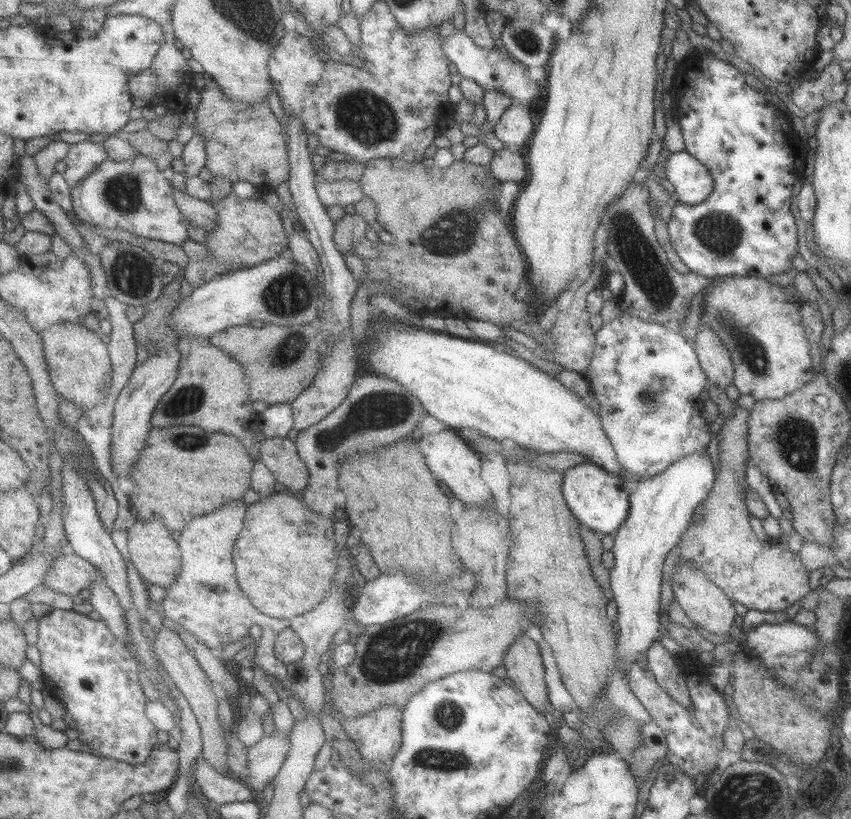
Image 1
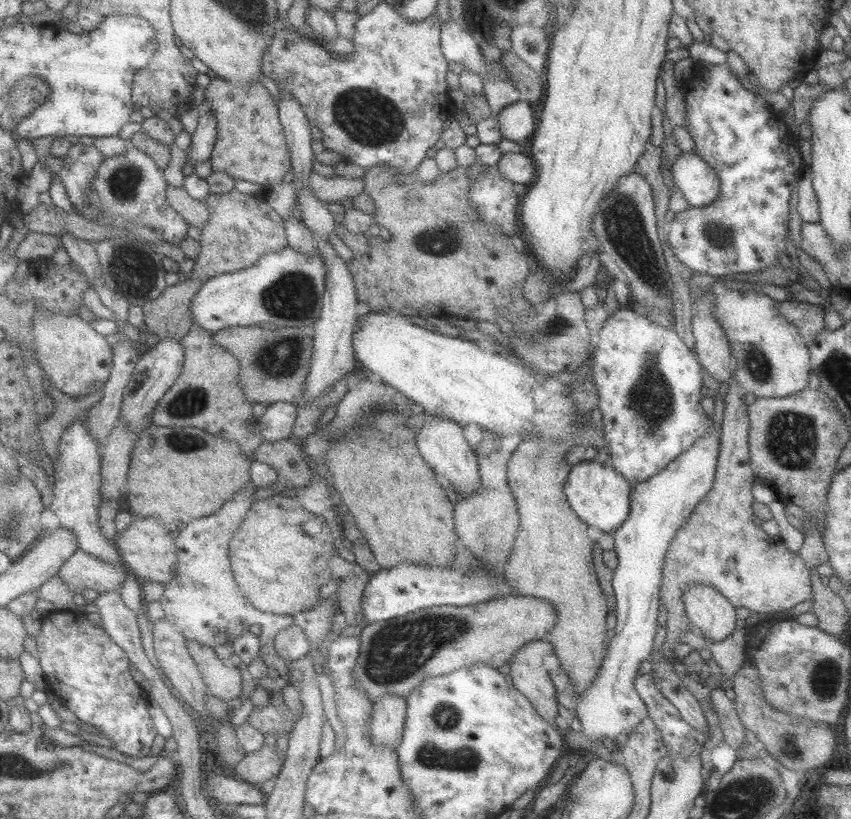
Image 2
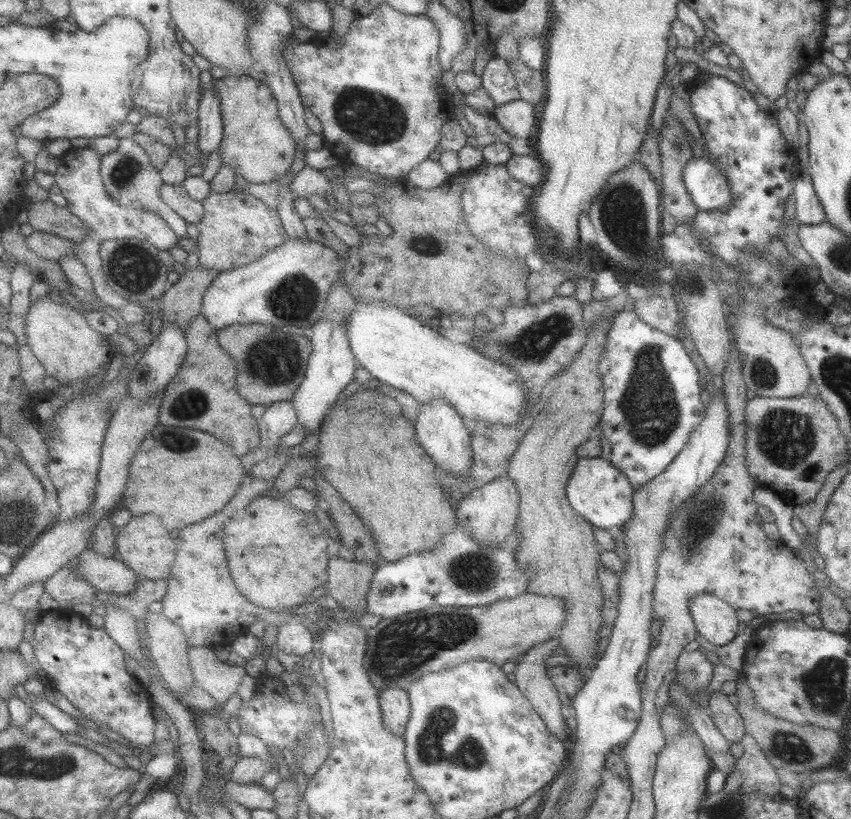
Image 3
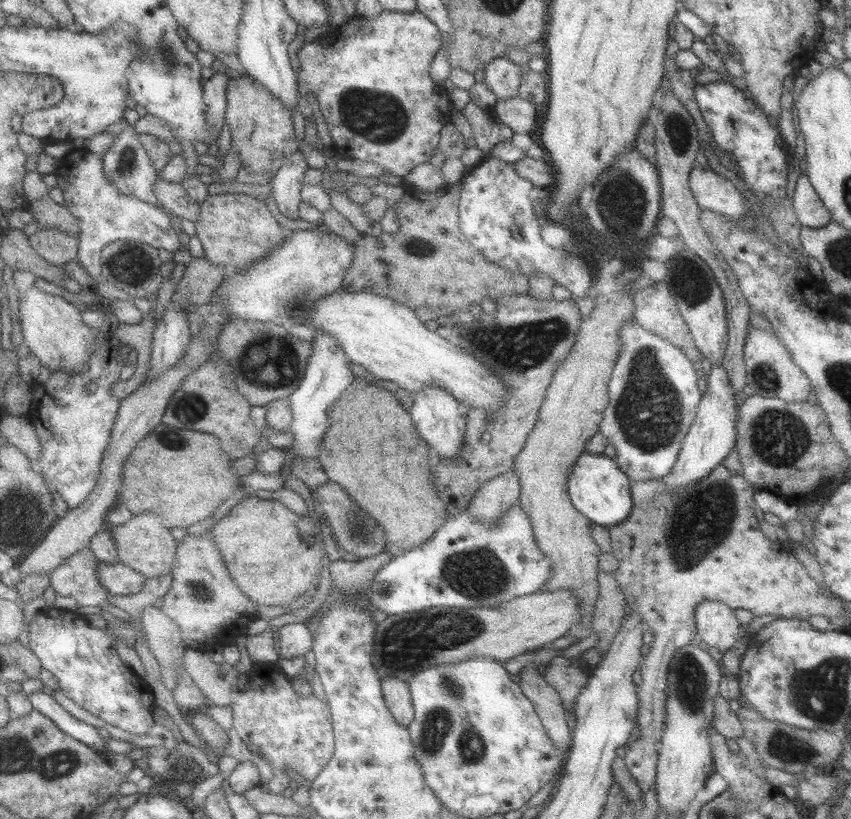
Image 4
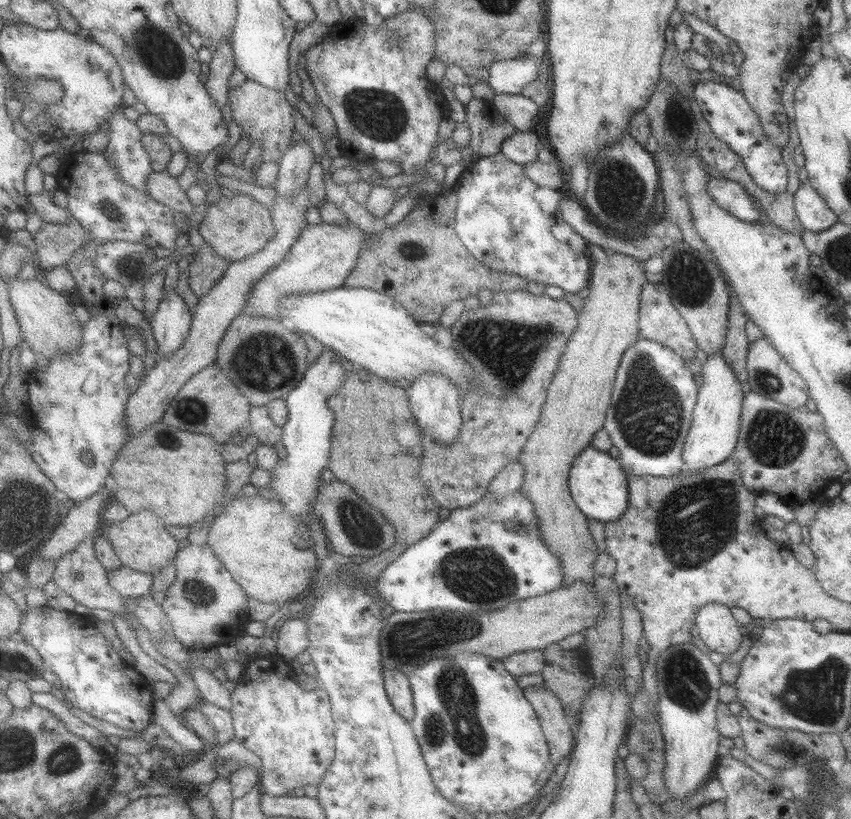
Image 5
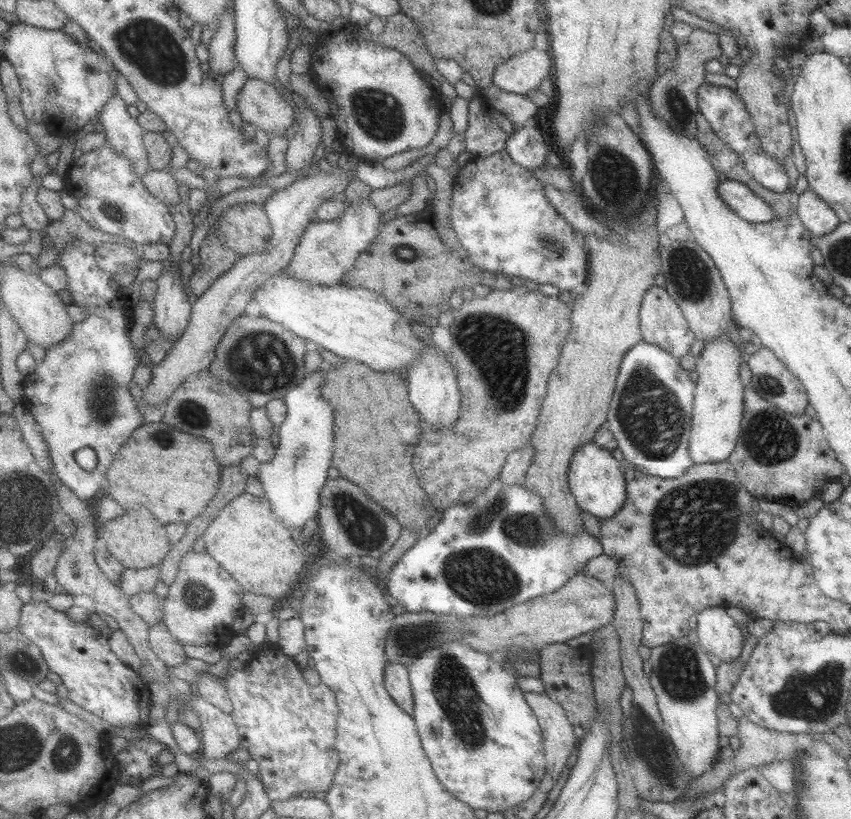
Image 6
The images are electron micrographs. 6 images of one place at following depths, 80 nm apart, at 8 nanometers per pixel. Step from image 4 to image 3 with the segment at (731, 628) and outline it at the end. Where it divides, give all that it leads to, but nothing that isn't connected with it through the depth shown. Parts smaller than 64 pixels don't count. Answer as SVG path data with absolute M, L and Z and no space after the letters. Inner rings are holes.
M712 594L692 596L688 609L697 637L702 637L711 645L727 644L739 633L735 609Z

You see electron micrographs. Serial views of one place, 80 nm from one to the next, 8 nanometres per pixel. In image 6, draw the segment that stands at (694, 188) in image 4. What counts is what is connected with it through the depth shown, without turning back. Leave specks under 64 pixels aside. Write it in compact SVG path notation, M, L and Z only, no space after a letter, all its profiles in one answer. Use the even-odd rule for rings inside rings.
M721 179L717 184L717 195L737 217L746 222L757 224L775 219L769 205L761 197L755 197L741 182Z

